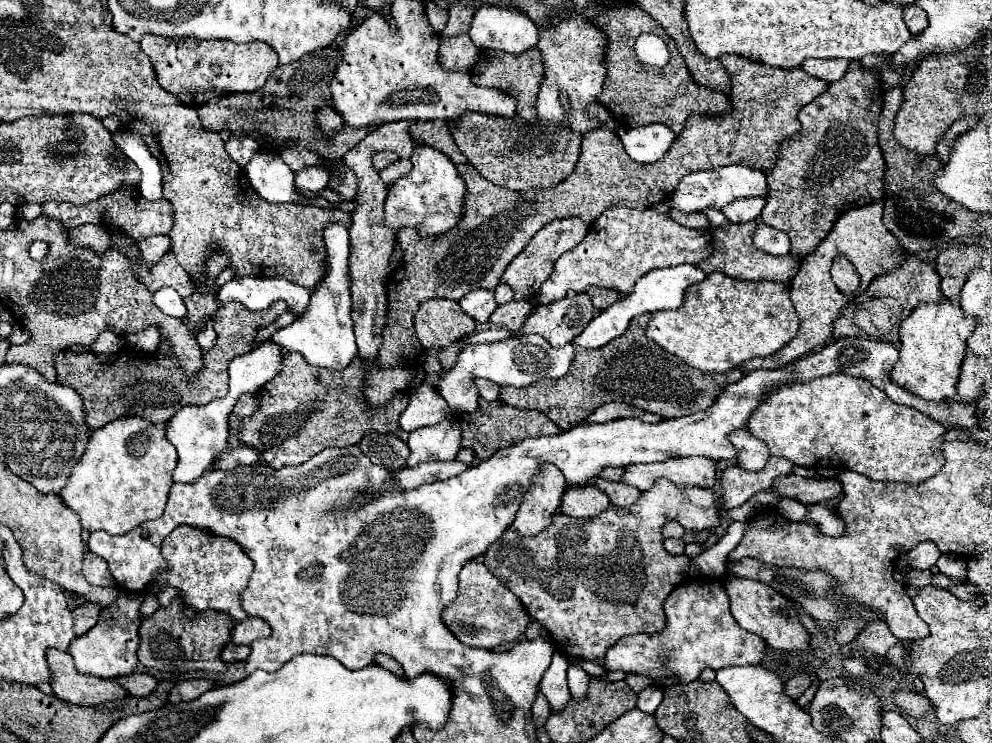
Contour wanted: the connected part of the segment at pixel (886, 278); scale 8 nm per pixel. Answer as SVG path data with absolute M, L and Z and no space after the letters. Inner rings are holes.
M909 255L901 267L877 277L873 285L869 285L867 293L883 295L885 299L897 299L897 303L913 303L913 307L905 307L905 315L911 315L917 303L945 301L939 283L941 279L929 263Z

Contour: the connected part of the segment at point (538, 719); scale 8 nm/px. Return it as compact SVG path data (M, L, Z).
M537 691L537 699L535 699L533 707L531 707L531 713L533 713L535 725L537 725L537 727L543 727L543 725L545 725L545 719L547 719L549 713L551 713L551 707L549 707L545 695L541 695L541 691Z

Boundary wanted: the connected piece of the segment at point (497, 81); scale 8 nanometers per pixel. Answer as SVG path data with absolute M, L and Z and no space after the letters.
M533 47L527 49L521 55L505 55L503 51L481 51L479 61L471 69L471 81L479 87L493 87L499 89L507 95L511 95L517 101L517 111L515 115L525 119L527 123L533 123L537 119L537 91L539 91L539 81L543 75L541 67L541 53Z

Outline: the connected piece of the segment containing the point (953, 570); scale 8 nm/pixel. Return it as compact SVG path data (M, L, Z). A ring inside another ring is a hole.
M941 555L937 561L937 569L951 577L955 583L965 583L967 581L967 563L955 555Z

